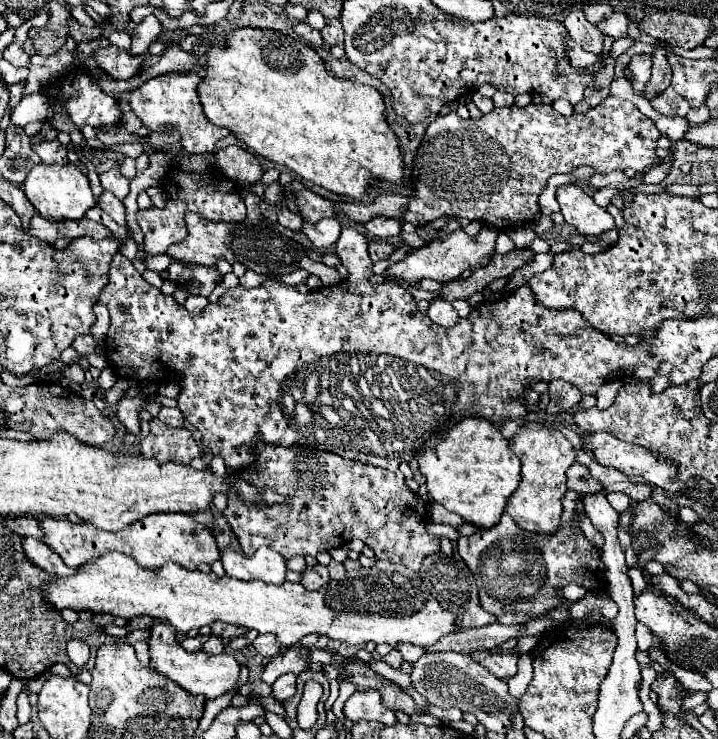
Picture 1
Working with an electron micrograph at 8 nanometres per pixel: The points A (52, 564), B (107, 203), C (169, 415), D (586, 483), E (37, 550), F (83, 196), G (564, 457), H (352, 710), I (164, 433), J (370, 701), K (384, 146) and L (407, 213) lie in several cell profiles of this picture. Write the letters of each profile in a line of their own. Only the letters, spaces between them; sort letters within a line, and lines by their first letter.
A E
B
C
D
F
G
H J
I
K
L

